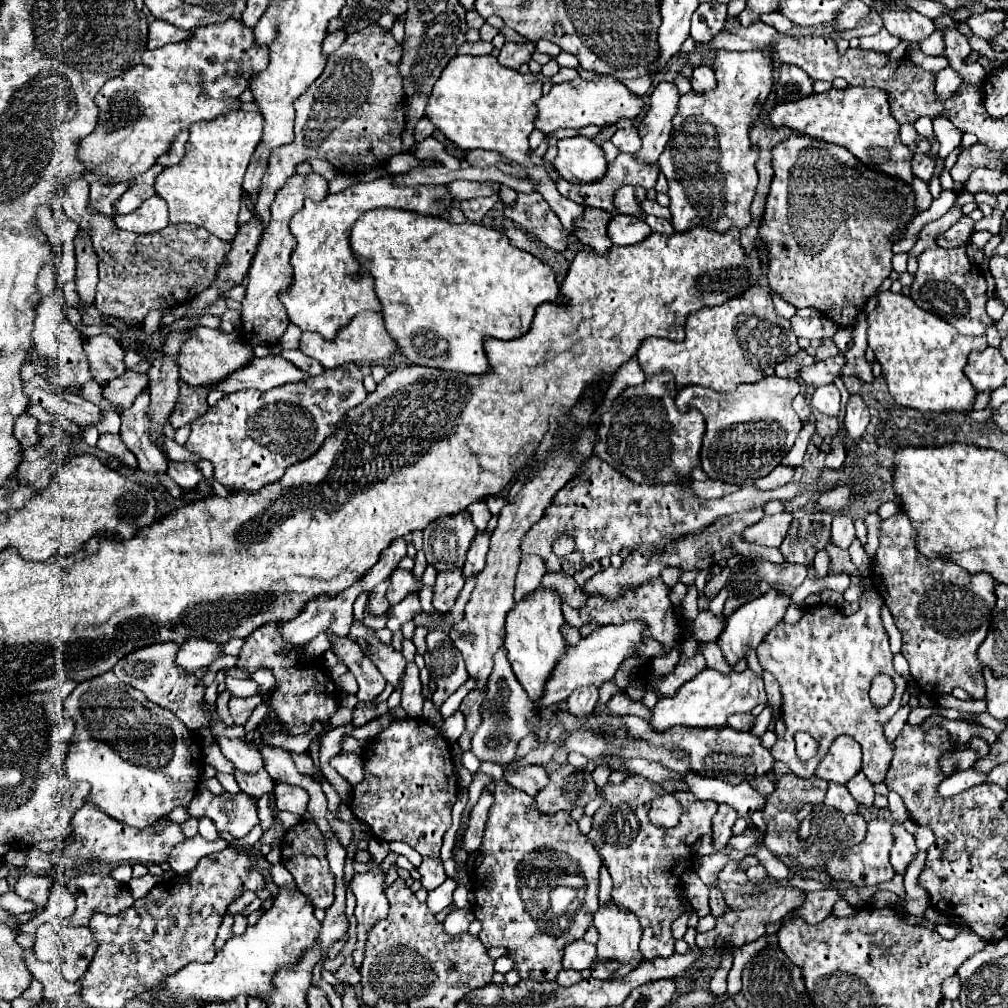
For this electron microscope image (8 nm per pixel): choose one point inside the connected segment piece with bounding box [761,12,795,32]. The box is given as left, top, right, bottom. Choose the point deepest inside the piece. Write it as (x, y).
(777, 20)

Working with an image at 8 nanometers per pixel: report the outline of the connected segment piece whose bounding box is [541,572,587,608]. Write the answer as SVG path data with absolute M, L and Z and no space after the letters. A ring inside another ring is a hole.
M545 574L541 580L543 588L553 590L565 604L569 604L571 608L583 606L583 602L587 600L587 594L579 588L579 584L573 580L573 576L567 574Z

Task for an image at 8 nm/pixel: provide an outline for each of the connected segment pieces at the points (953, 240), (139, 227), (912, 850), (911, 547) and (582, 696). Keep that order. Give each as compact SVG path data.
M961 216L959 222L955 222L947 232L937 236L937 246L953 248L953 246L967 244L971 232L973 232L973 220L969 216Z
M155 194L149 200L145 200L135 212L127 216L115 216L113 222L117 224L117 228L135 232L135 234L151 234L151 232L163 230L169 224L165 200L161 200Z
M895 828L895 846L891 850L891 864L897 874L905 874L909 862L915 858L919 848L915 846L915 836L905 828Z
M905 512L883 520L881 546L873 558L873 584L877 584L903 636L901 654L911 666L915 684L931 698L951 694L959 686L971 698L981 700L985 698L985 682L977 662L977 648L987 636L995 606L995 578L985 572L969 574L943 558L925 558L917 550L915 534Z
M595 686L576 689L567 699L567 711L577 718L577 722L585 722L585 718L591 718L595 714L597 694L599 690Z

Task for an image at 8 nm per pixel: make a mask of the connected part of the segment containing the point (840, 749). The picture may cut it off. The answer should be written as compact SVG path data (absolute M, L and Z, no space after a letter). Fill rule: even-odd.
M839 736L833 740L827 756L817 768L817 778L827 782L847 784L861 768L861 746L851 736Z

